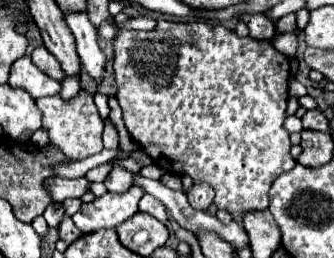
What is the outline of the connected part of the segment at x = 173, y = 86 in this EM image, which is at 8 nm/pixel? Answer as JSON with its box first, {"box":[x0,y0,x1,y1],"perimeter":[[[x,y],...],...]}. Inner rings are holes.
{"box":[114,21,296,227],"perimeter":[[[158,21],[158,27],[150,33],[146,31],[132,31],[132,29],[116,29],[114,37],[114,75],[116,75],[116,99],[122,107],[122,117],[130,137],[150,155],[150,159],[160,165],[164,171],[172,175],[188,175],[194,183],[208,183],[214,191],[214,205],[224,209],[232,215],[232,219],[242,227],[242,217],[250,211],[262,211],[268,207],[268,189],[272,181],[280,175],[290,171],[296,161],[290,155],[290,135],[282,127],[286,119],[286,103],[288,103],[288,77],[290,77],[290,61],[286,55],[274,49],[270,41],[256,41],[252,37],[238,37],[234,31],[222,25],[208,25],[208,23],[172,23],[172,21]]]}

